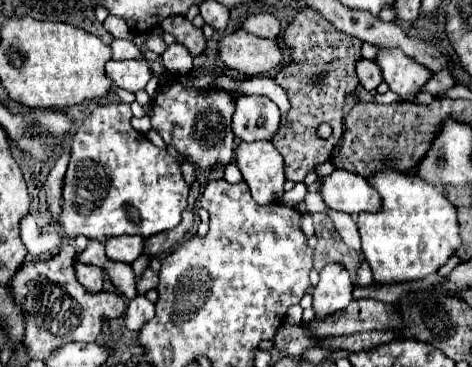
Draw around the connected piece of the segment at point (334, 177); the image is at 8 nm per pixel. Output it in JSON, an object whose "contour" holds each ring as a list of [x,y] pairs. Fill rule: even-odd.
{"contour":[[[334,170],[330,176],[322,178],[320,196],[328,208],[346,214],[374,214],[382,204],[380,194],[368,186],[368,180],[364,176],[356,176],[344,170]]]}

